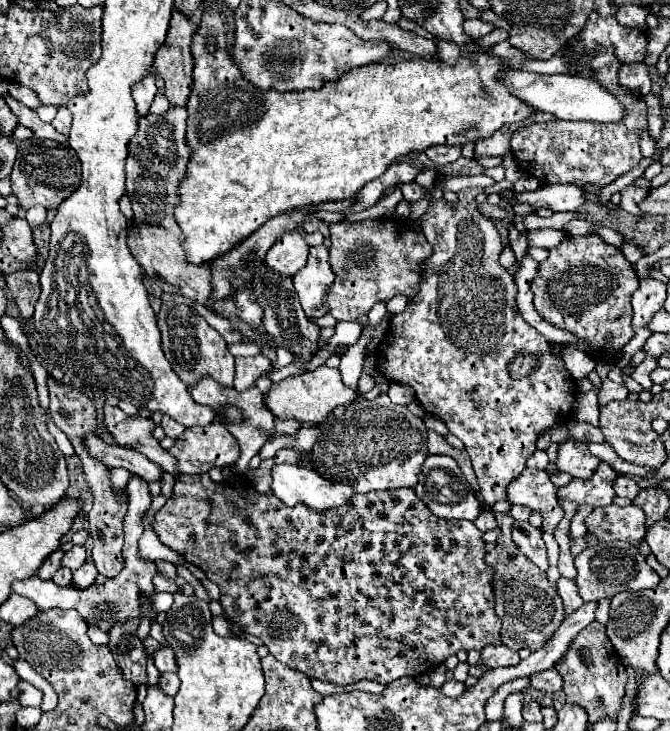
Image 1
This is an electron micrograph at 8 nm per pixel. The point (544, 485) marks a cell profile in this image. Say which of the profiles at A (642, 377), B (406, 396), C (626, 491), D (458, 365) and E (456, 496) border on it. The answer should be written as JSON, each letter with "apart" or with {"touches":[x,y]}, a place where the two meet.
{"A":"apart","B":"apart","C":"apart","D":{"touches":[512,481]},"E":"apart"}

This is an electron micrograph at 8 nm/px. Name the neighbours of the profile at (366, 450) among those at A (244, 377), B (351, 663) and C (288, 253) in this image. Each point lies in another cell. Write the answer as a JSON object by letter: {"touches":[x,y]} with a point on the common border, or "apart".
{"A":"apart","B":{"touches":[384,489]},"C":"apart"}

